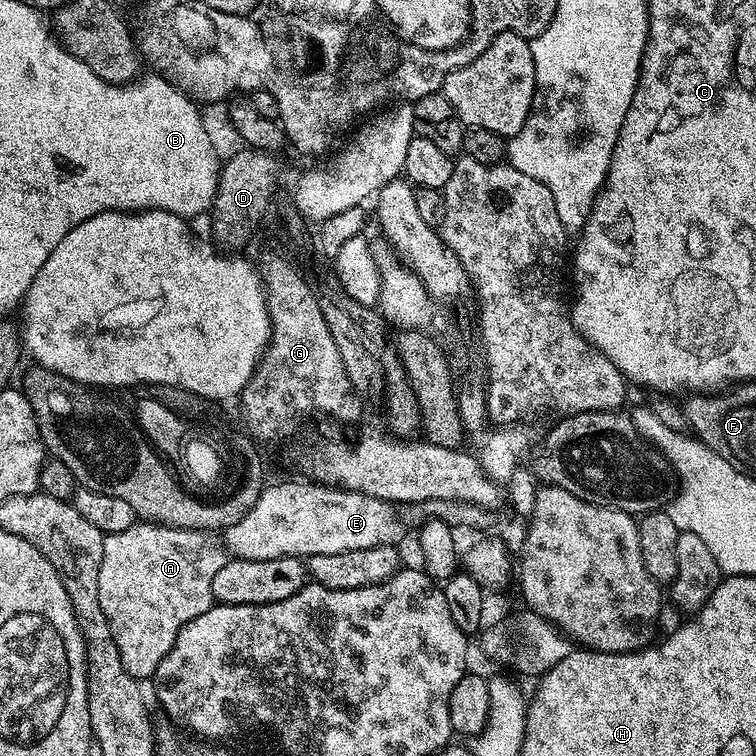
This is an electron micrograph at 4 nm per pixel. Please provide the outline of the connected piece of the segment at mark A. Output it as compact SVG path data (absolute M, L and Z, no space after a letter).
M137 522L137 524L130 526L126 530L111 532L105 535L102 554L104 555L102 566L98 566L98 602L102 602L102 610L110 622L110 630L114 634L114 642L118 642L118 654L122 654L122 666L126 666L126 674L130 674L135 680L141 682L147 681L147 676L148 679L155 677L162 658L166 658L166 654L170 654L170 650L174 646L174 642L178 638L182 626L186 626L194 618L206 614L206 610L212 608L214 603L212 583L215 582L216 575L223 570L224 563L227 562L228 558L230 559L229 549L219 535L211 532L202 532L198 529L169 528L165 524L153 522Z

